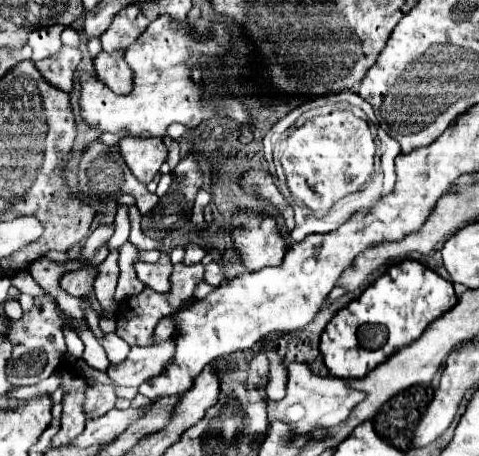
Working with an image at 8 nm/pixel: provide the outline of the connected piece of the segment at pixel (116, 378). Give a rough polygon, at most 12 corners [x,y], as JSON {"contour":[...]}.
{"contour":[[175,345],[131,347],[127,359],[109,365],[113,383],[139,387],[171,363]]}

